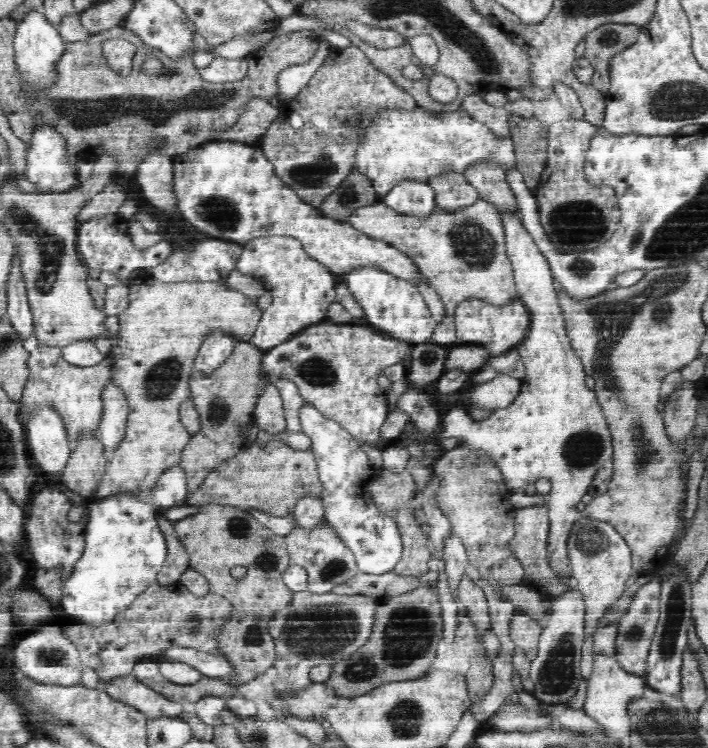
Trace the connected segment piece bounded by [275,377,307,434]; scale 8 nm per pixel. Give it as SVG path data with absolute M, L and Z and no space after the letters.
M280 377L275 385L281 392L283 398L283 413L286 421L286 429L290 432L303 433L301 423L301 410L307 404L302 396L301 390L297 387L297 383L287 377Z

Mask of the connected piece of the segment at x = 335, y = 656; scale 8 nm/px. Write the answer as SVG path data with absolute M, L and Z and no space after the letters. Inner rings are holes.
M332 591L315 595L310 592L295 592L293 603L281 610L269 621L270 635L277 644L278 656L275 667L278 677L273 683L275 696L280 703L290 702L290 698L298 698L298 693L310 688L315 681L310 677L314 666L322 664L334 665L356 653L368 643L372 637L377 608L382 604L381 598L372 598L365 594L334 594Z

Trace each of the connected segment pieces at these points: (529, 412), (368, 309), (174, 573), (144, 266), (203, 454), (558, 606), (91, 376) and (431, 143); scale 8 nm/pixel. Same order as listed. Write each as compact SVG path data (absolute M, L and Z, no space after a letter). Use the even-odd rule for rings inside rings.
M506 215L504 220L505 247L513 266L517 297L526 303L532 317L529 333L516 346L526 367L521 391L510 406L496 409L486 420L472 418L462 404L451 407L444 416L442 436L454 436L461 444L492 457L505 474L510 489L523 489L536 478L550 478L549 550L553 551L553 568L566 572L570 567L566 538L578 518L576 504L589 492L596 473L612 460L614 442L597 391L586 385L583 364L570 348L549 262L521 220Z
M368 267L353 270L341 281L348 283L350 291L354 292L356 299L360 299L368 324L376 327L377 330L392 334L394 338L400 338L411 345L431 340L437 319L433 318L423 297L408 279L399 279L383 270Z
M166 516L158 517L157 521L167 544L167 557L156 579L160 584L178 582L180 574L189 567L190 556L178 538L175 522Z
M108 212L104 215L90 218L79 226L77 249L89 268L118 272L120 281L127 283L133 270L140 269L146 274L152 267L162 264L171 255L168 241L162 239L152 246L141 248L130 237L127 220L117 212Z
M236 339L227 361L214 374L204 377L194 371L190 377L191 398L201 415L202 428L192 436L181 452L179 465L184 468L187 476L187 490L195 490L210 471L242 448L243 436L240 428L252 418L252 412L255 410L258 366L263 353L254 343Z
M574 577L568 580L568 585L566 592L551 596L552 607L542 623L543 629L538 639L537 656L531 663L530 679L535 684L532 695L544 703L566 704L583 680L581 662L584 644L588 638L585 632L586 603L578 581Z
M38 342L29 358L30 376L25 384L20 403L21 407L30 403L56 403L57 409L65 418L72 444L76 436L80 434L80 430L98 428L100 414L102 414L100 392L102 386L112 376L112 360L108 358L92 366L80 366L66 359L62 351L62 346L58 346L57 343Z
M357 105L351 108L350 114L343 119L342 124L358 136L358 146L355 147L355 166L360 173L368 176L380 199L402 180L417 179L425 182L427 177L439 174L442 170L464 172L470 166L498 166L506 177L518 174L518 154L516 142L512 134L498 134L481 119L474 118L468 110L461 106L454 110L430 110L429 107L418 106L378 106L364 107Z

